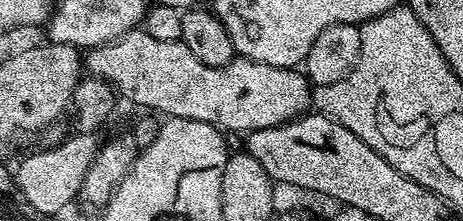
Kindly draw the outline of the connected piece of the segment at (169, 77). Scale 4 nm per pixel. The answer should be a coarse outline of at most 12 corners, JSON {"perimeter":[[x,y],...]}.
{"perimeter":[[143,27],[91,76],[169,118],[241,135],[303,117],[299,68],[210,67]]}

